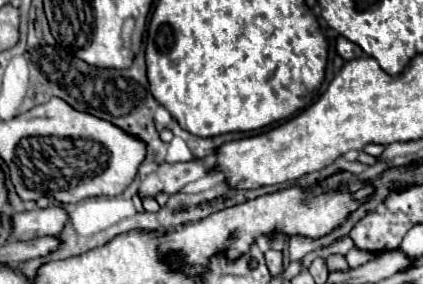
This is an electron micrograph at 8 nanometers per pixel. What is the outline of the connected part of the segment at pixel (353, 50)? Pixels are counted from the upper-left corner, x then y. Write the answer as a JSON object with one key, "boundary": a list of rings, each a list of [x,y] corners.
{"boundary":[[[338,37],[336,39],[336,51],[338,51],[338,55],[344,61],[352,61],[352,59],[358,59],[358,57],[364,55],[364,51],[356,43],[352,43],[352,41],[344,39],[344,37]]]}

